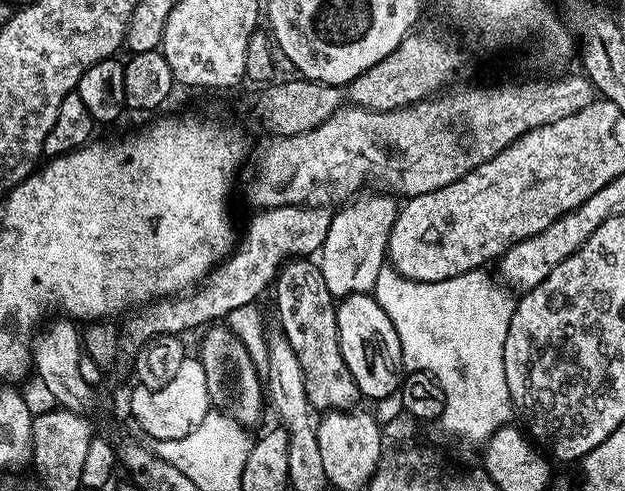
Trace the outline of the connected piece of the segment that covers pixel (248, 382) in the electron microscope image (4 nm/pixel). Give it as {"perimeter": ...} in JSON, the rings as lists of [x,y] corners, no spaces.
{"perimeter":[[[213,325],[205,333],[201,339],[199,358],[203,365],[203,373],[207,373],[207,389],[212,406],[230,415],[242,427],[253,429],[260,421],[265,407],[267,411],[263,379],[262,376],[261,379],[257,376],[258,364],[254,363],[251,353],[247,353],[241,338],[234,331],[230,331],[228,326]]]}

